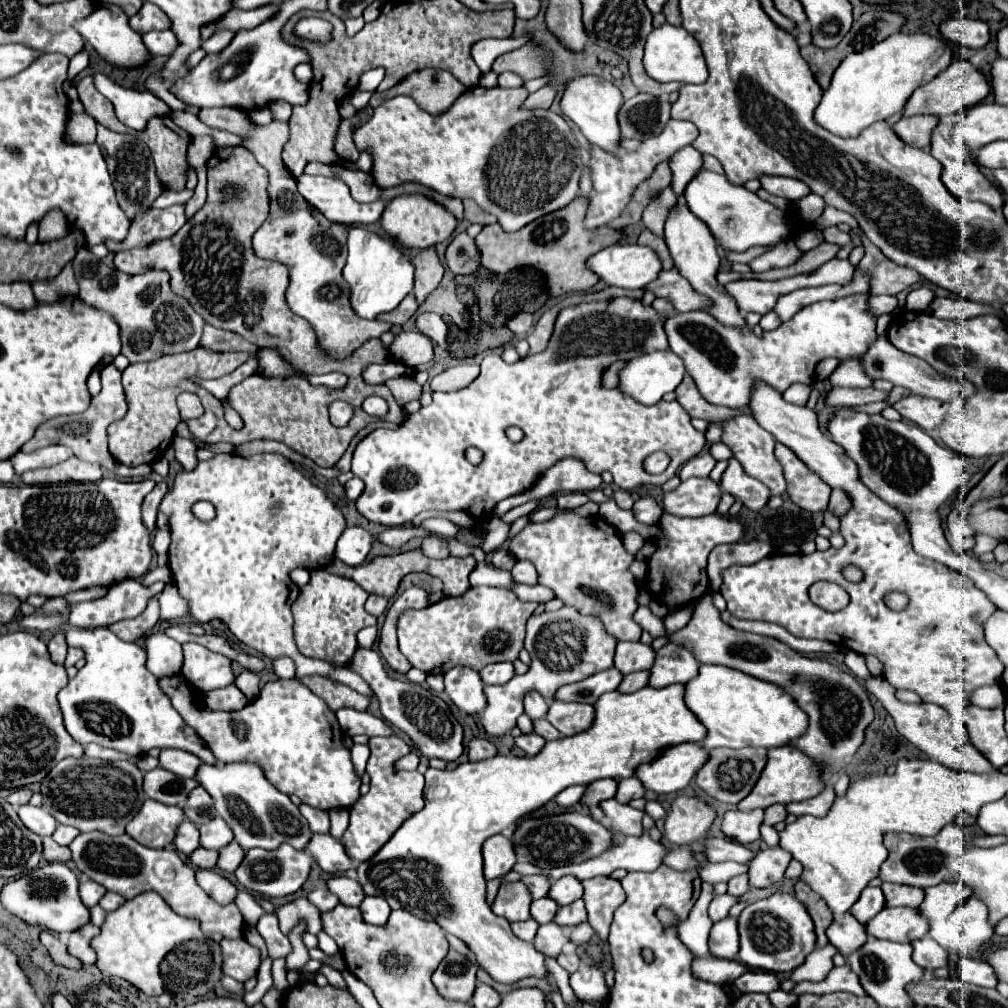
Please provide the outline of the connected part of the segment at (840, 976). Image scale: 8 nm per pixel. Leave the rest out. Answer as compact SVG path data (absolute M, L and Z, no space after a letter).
M849 965L843 967L833 967L823 981L801 981L793 989L793 993L815 993L815 995L825 995L825 993L835 993L835 991L847 991L853 995L865 995L865 989L861 987L857 975L853 975Z

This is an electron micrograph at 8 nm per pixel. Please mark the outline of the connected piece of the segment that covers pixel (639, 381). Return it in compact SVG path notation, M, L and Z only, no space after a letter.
M673 351L641 355L621 371L619 389L643 405L655 405L665 393L677 389L685 375L685 361Z

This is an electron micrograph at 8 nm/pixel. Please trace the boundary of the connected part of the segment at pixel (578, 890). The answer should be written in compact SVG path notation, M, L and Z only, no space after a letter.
M565 875L557 881L553 881L551 885L551 891L549 891L549 897L557 899L559 905L567 905L567 903L573 903L575 899L579 899L583 895L583 885L577 877L573 875Z

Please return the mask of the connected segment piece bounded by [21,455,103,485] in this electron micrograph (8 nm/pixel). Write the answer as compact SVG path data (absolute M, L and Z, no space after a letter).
M73 455L61 465L25 471L21 475L21 481L27 485L39 485L39 483L63 483L63 481L99 481L101 477L103 471L99 465L85 463Z

